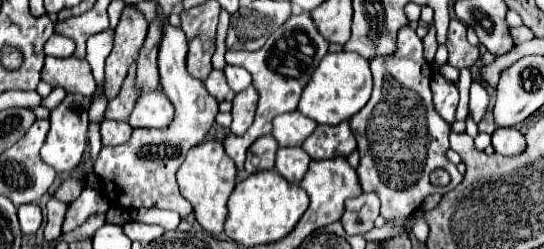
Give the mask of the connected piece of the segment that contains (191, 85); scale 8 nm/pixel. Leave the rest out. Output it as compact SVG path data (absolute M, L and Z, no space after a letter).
M165 24L165 34L159 48L159 76L161 76L161 88L175 108L175 116L173 122L165 128L135 128L125 144L101 148L93 172L99 176L105 198L113 206L121 206L127 210L137 208L175 210L181 214L181 218L187 218L193 212L193 206L179 192L175 174L179 170L179 164L185 160L185 154L193 146L201 144L203 138L207 136L219 112L217 108L219 104L205 90L201 80L189 76L185 68L185 56L187 56L185 32L181 28Z

